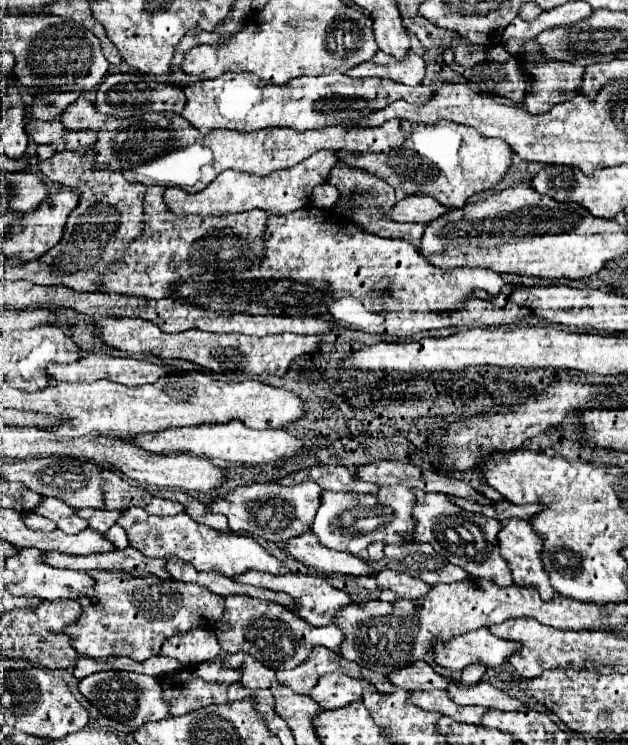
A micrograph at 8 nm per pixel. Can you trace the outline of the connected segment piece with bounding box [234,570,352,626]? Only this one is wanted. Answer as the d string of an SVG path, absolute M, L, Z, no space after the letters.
M248 570L244 574L234 576L236 582L244 582L244 584L252 584L252 586L262 586L262 588L270 588L276 592L286 592L288 596L294 598L294 614L298 614L302 620L306 620L310 626L326 626L332 622L332 616L346 604L350 604L350 596L344 590L332 588L324 578L320 576L308 576L308 574L298 574L298 572L288 572L288 574L268 574L268 572L258 572L258 570Z

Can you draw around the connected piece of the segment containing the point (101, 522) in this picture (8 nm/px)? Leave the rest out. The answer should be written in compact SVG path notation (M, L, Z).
M84 508L78 510L78 516L84 518L88 522L88 528L98 530L98 532L106 532L110 526L116 524L120 512L118 510L96 510L96 508Z

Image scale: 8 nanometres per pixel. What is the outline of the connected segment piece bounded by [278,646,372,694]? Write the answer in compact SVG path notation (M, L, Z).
M316 646L306 658L306 662L302 662L292 670L280 670L278 682L282 686L292 688L298 694L308 694L312 686L316 686L318 678L328 672L342 672L342 674L348 674L354 678L366 678L366 680L368 676L372 676L370 670L358 666L356 662L350 662L332 650Z

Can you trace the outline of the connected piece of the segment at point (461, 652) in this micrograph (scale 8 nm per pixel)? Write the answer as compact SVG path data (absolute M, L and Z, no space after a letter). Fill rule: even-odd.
M488 628L458 634L450 640L436 638L432 646L434 662L450 670L464 670L472 662L484 662L488 668L500 670L510 654L518 650L516 642L490 634Z

